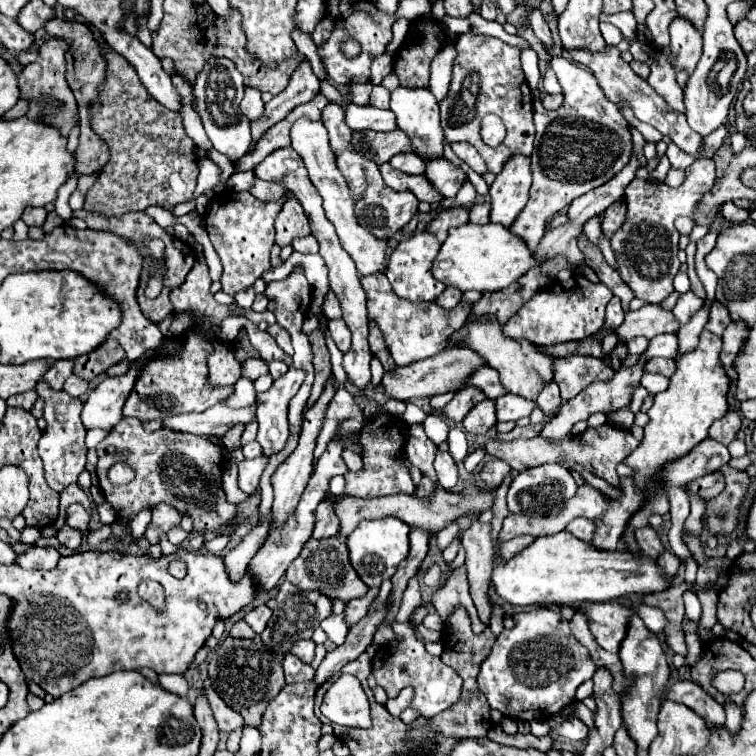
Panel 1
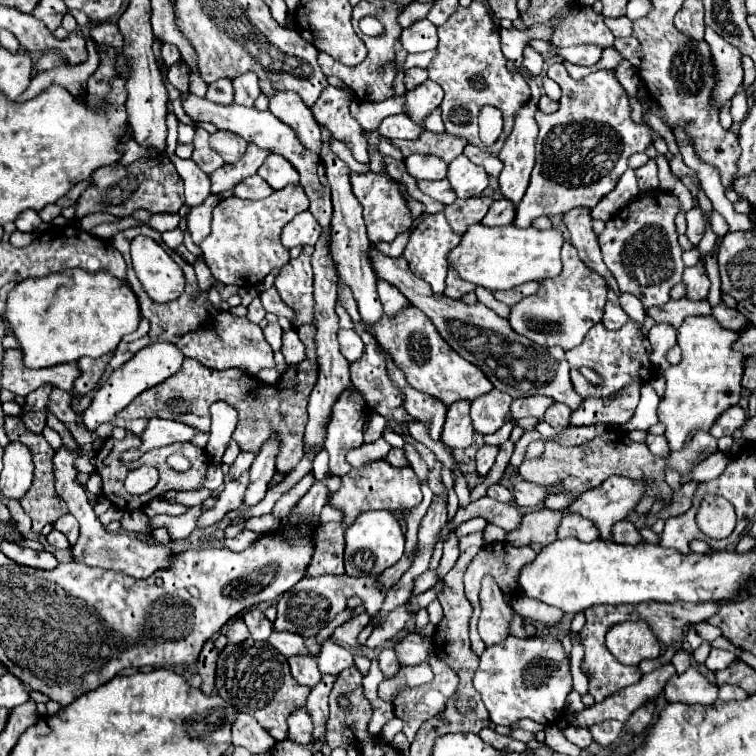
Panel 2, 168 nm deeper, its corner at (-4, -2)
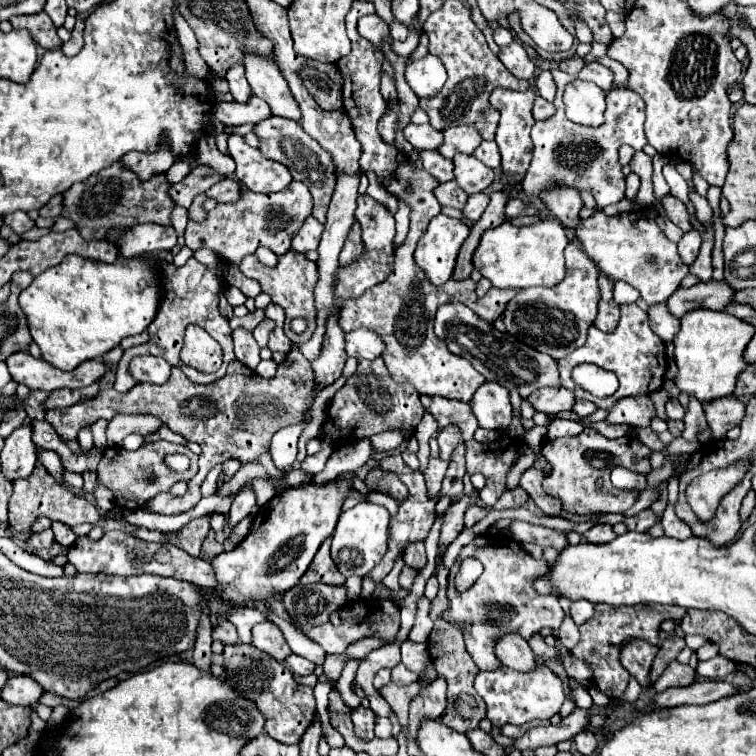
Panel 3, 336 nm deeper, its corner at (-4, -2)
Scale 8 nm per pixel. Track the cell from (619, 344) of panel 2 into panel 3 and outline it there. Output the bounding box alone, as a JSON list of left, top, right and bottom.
[559,304,667,408]

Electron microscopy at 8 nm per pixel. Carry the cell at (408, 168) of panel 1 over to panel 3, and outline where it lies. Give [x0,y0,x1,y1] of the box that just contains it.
[419,152,453,182]

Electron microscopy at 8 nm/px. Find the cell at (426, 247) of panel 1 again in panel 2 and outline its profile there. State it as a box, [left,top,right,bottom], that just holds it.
[403,212,461,294]

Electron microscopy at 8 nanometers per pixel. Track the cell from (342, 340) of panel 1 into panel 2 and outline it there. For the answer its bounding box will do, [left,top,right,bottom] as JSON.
[339,330,363,362]

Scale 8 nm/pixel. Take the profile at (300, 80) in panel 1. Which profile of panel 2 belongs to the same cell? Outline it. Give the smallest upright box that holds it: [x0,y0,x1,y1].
[311,86,369,162]

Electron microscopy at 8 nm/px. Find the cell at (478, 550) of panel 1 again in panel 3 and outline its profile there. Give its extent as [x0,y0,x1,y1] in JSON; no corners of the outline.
[495,634,537,672]

